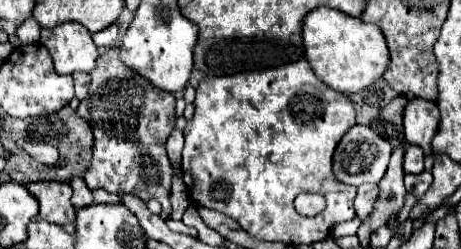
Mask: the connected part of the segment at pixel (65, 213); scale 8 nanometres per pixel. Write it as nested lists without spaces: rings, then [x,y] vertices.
[[[57,181],[27,183],[29,193],[39,201],[39,221],[57,225],[75,223],[75,207],[71,203],[71,185]]]

